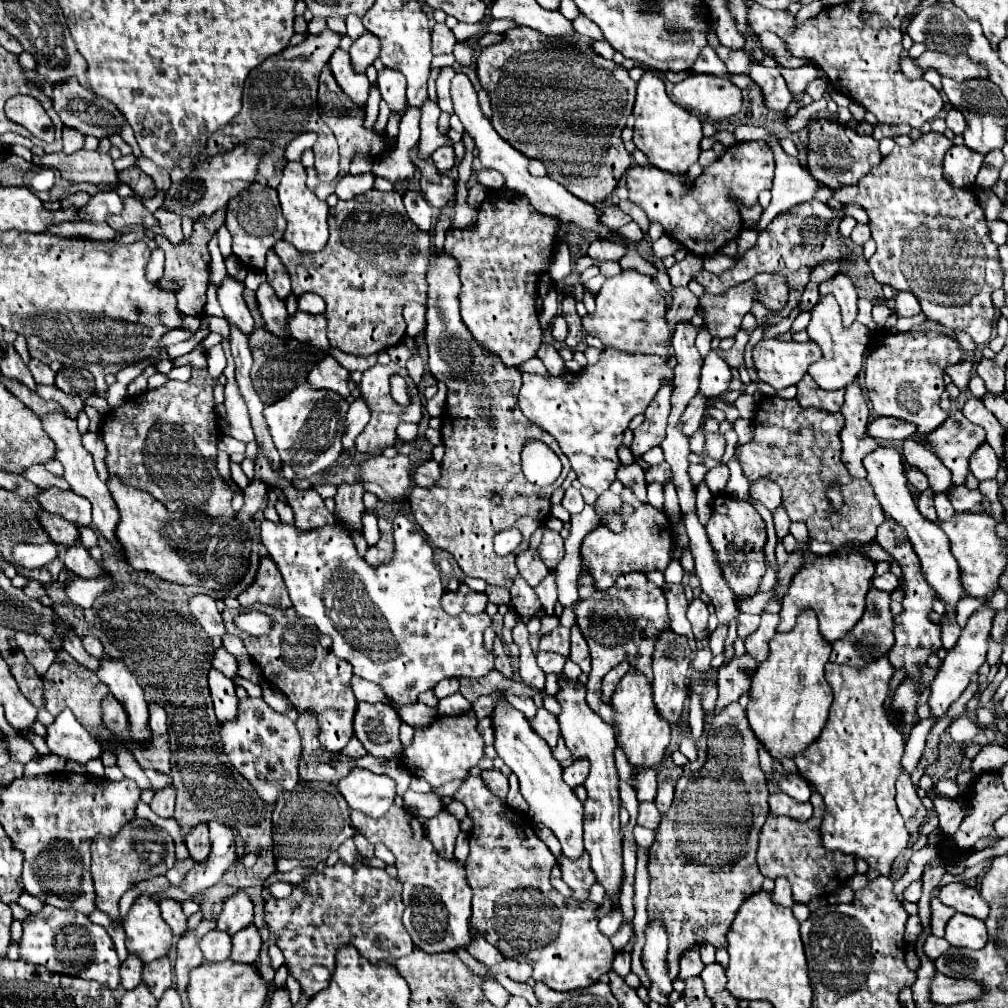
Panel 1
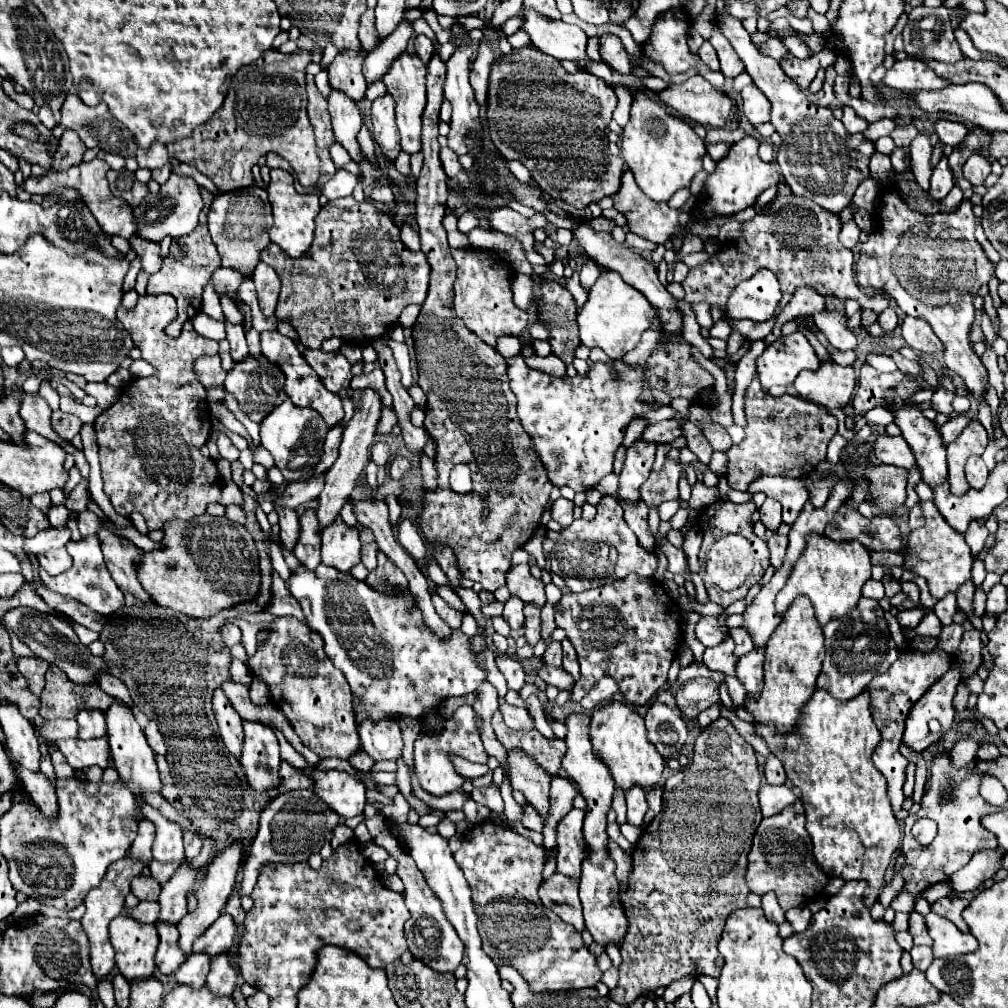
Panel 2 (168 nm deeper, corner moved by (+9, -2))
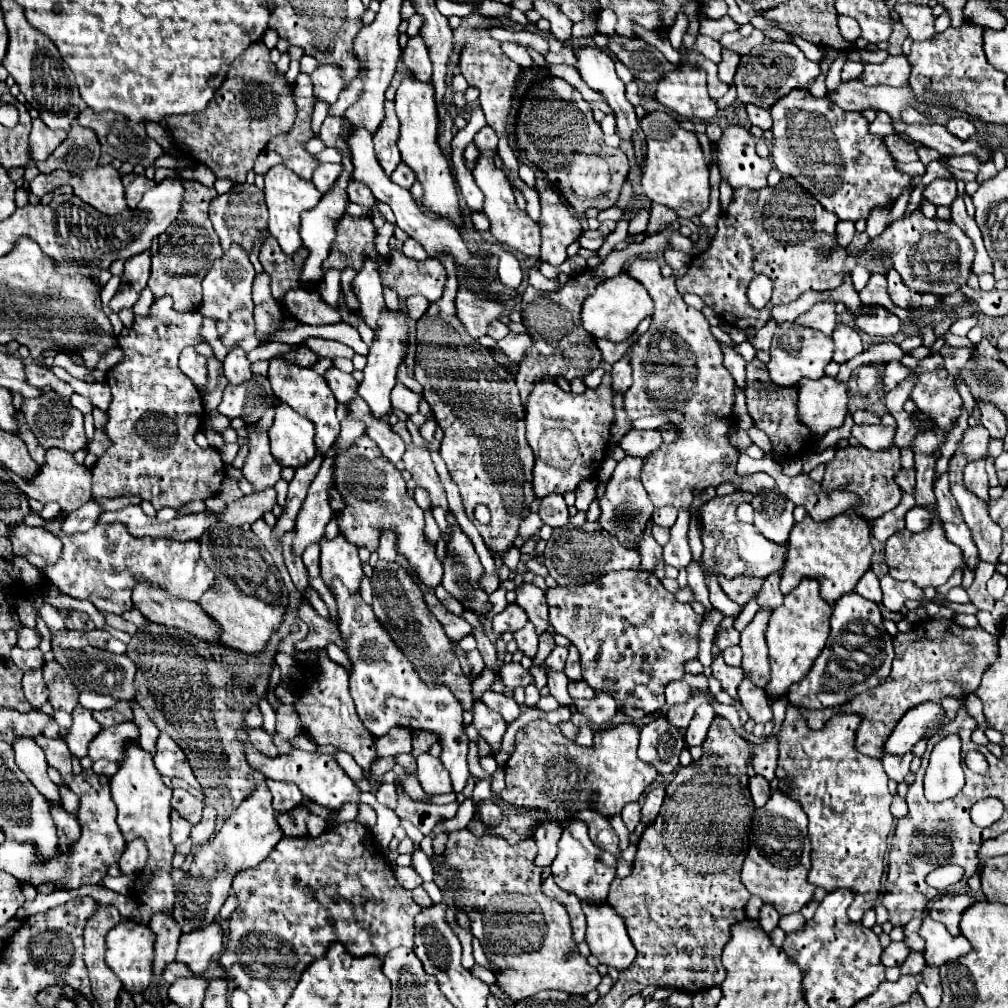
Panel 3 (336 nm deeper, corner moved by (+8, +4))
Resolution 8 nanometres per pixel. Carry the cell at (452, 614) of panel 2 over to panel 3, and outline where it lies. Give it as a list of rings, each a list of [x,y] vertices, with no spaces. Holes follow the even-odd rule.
[[[428,591],[428,593],[424,595],[424,599],[426,599],[430,611],[436,615],[436,619],[442,623],[442,627],[444,627],[444,631],[446,631],[446,635],[448,635],[450,639],[460,641],[462,637],[466,637],[466,635],[472,631],[470,623],[466,623],[462,617],[450,613],[450,611],[438,601],[438,597],[434,595],[434,591]]]

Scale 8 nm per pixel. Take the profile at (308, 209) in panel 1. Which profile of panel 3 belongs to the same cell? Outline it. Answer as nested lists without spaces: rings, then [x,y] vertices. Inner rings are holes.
[[[284,165],[272,167],[264,175],[264,181],[266,181],[266,189],[264,189],[266,205],[270,211],[270,223],[268,223],[270,235],[278,239],[284,253],[292,255],[294,251],[298,251],[302,247],[302,243],[300,243],[300,215],[304,211],[310,211],[312,207],[316,207],[316,201],[322,199],[322,193],[316,191],[316,187],[310,181],[304,181],[298,175],[292,175],[292,171],[288,171],[288,167],[284,167]]]

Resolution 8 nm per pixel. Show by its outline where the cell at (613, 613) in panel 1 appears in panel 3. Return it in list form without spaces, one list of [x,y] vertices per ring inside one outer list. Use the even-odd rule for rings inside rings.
[[[628,569],[600,577],[586,585],[564,585],[546,591],[550,605],[550,625],[556,633],[568,637],[580,651],[582,679],[592,689],[604,689],[614,695],[617,709],[626,711],[634,721],[664,707],[664,687],[684,675],[684,661],[698,655],[698,627],[702,615],[696,615],[688,603],[676,601],[654,573]]]

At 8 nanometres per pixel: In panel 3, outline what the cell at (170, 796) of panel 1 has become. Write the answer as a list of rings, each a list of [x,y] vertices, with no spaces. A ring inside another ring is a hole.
[[[136,839],[134,843],[126,845],[126,851],[120,859],[120,869],[128,877],[136,877],[140,873],[140,867],[144,867],[148,859],[148,849],[144,847],[142,839]]]

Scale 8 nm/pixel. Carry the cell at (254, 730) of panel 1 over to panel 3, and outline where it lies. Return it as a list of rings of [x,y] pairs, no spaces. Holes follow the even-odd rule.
[[[264,727],[248,729],[248,735],[250,735],[252,745],[254,745],[260,753],[264,753],[264,755],[268,755],[268,757],[276,757],[276,755],[278,755],[278,749],[276,749],[276,745],[274,745],[274,741],[272,741],[272,735],[270,735]]]

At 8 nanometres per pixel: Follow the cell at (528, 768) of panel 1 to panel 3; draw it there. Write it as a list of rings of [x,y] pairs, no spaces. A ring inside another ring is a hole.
[[[572,821],[562,831],[562,837],[558,843],[558,855],[556,855],[554,863],[550,865],[550,871],[554,875],[556,885],[562,887],[564,891],[578,895],[582,901],[602,903],[608,895],[608,887],[616,873],[616,857],[594,847],[594,843],[588,837],[588,827],[584,821]]]

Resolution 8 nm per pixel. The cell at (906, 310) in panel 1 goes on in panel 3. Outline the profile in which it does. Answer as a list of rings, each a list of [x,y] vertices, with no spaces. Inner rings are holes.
[[[866,307],[864,317],[856,319],[856,327],[872,337],[892,337],[900,331],[900,319],[882,307]]]

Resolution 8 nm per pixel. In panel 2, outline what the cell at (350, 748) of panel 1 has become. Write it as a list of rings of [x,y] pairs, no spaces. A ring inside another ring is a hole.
[[[365,751],[357,753],[353,759],[349,759],[349,763],[351,763],[355,769],[363,771],[363,773],[369,773],[369,771],[373,769],[373,765],[375,765],[375,761],[373,761]]]

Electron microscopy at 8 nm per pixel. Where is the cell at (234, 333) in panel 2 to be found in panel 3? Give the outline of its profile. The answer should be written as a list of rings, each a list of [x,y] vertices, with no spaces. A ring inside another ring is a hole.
[[[234,347],[230,349],[230,353],[226,355],[224,359],[224,375],[228,377],[230,383],[242,383],[244,379],[250,379],[252,377],[252,371],[250,371],[250,359],[246,357],[246,351],[242,347]]]

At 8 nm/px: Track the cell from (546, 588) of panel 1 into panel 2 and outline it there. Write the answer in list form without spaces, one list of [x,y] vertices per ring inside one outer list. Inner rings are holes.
[[[525,605],[525,639],[531,647],[535,647],[539,641],[539,623],[539,609],[535,609],[535,605]]]

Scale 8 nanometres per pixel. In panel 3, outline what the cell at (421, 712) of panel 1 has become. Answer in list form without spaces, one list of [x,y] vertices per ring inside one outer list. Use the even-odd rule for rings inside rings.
[[[468,829],[454,831],[448,837],[448,845],[444,851],[444,857],[448,865],[456,867],[462,873],[462,887],[464,893],[460,897],[460,903],[470,915],[472,921],[472,935],[482,943],[482,949],[486,957],[496,965],[502,975],[498,975],[496,983],[512,1001],[520,1001],[526,997],[536,995],[542,989],[558,989],[572,995],[584,995],[598,987],[600,973],[588,965],[586,957],[580,955],[576,941],[572,939],[572,925],[566,909],[560,903],[546,901],[542,895],[540,886],[542,867],[536,867],[536,841],[532,837],[522,839],[516,845],[506,843],[502,835],[482,835],[476,837]]]

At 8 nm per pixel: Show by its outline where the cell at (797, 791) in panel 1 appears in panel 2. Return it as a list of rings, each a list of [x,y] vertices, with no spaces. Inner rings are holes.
[[[767,759],[763,775],[765,775],[767,783],[771,783],[771,785],[783,785],[785,779],[787,779],[785,777],[785,769],[783,769],[783,765],[781,765],[779,759]]]

